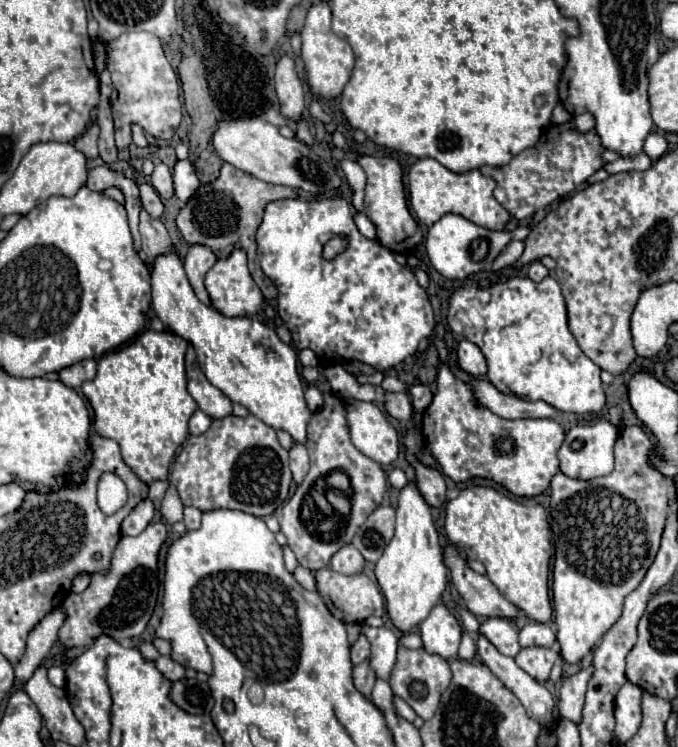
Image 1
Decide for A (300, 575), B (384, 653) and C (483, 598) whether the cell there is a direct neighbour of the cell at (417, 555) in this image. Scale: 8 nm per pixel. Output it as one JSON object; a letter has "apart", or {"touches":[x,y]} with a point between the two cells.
{"A":"apart","B":{"touches":[394,629]},"C":{"touches":[445,565]}}

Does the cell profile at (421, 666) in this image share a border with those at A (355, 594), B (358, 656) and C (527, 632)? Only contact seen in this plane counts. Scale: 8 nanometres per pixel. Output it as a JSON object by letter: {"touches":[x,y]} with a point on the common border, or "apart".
{"A":"apart","B":"apart","C":"apart"}

